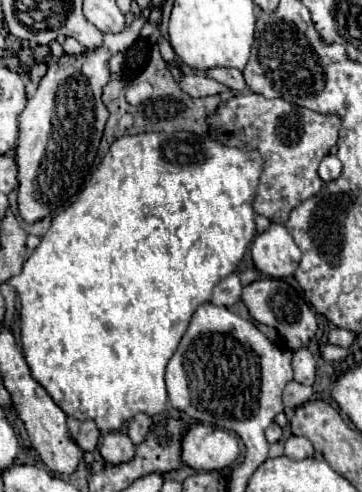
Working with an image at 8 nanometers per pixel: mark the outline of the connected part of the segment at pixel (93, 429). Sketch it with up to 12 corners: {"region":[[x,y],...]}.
{"region":[[69,416],[67,426],[81,450],[93,452],[101,432],[93,420]]}

